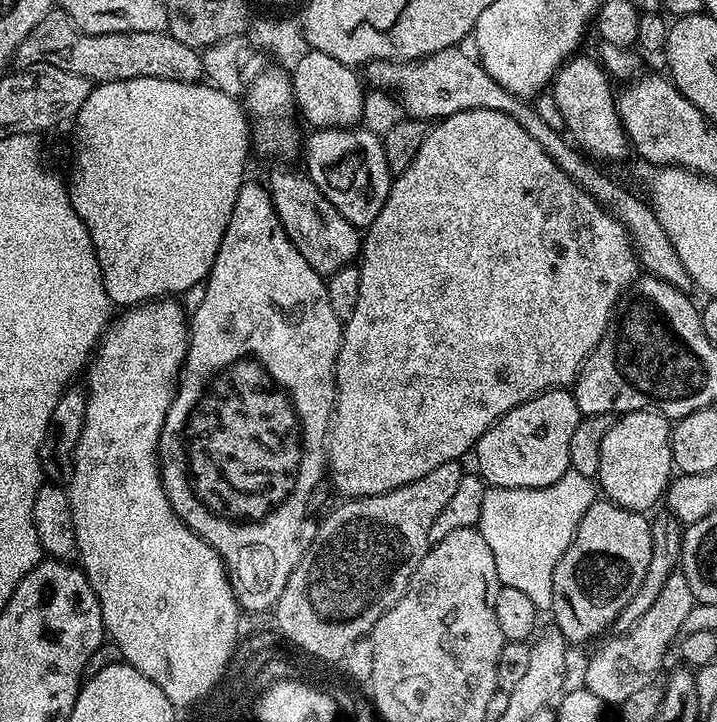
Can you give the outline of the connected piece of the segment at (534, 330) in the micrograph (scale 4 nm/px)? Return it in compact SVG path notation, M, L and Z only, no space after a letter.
M485 108L482 110L456 112L453 116L446 116L429 131L428 136L417 152L417 156L410 162L409 168L393 179L390 194L382 206L382 210L378 210L378 218L374 218L374 222L369 224L363 233L362 259L359 261L358 267L360 269L358 306L354 306L354 314L350 314L350 318L343 321L342 324L340 353L336 359L336 408L332 411L332 423L326 441L326 468L330 473L330 480L332 476L333 486L341 492L341 497L344 498L377 496L383 492L406 486L410 482L430 474L430 470L442 466L442 462L460 460L464 458L467 452L469 455L475 449L476 443L480 441L482 434L486 434L486 430L490 430L492 423L496 420L501 420L510 410L514 410L514 406L518 406L535 396L541 396L544 392L549 392L551 388L568 388L575 385L576 377L580 375L580 370L583 368L584 363L587 362L588 356L594 350L594 346L598 346L602 334L612 323L620 297L638 279L636 252L632 249L632 240L628 237L628 232L622 226L622 222L615 220L582 186L575 184L557 166L554 158L550 158L550 154L546 154L546 150L542 150L542 146L538 146L538 142L534 142L534 138L530 138L530 134L526 134L526 130L522 130L522 126L518 126L518 122L514 122L514 118L510 118L498 110L486 110Z

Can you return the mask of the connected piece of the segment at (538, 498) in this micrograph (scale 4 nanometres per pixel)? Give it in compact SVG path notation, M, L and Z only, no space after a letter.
M571 470L562 474L556 484L541 488L489 487L482 498L478 531L486 538L490 554L494 554L501 585L514 586L514 590L526 594L537 610L551 609L554 570L575 538L586 510L597 499L593 477Z

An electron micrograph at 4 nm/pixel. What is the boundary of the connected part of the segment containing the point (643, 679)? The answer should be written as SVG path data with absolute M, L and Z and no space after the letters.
M677 570L670 574L670 578L666 578L666 583L662 586L662 594L658 594L654 606L650 606L650 610L646 610L642 618L638 618L636 625L629 632L613 635L613 640L606 641L589 658L588 665L584 668L583 687L598 694L598 698L604 701L605 705L620 706L630 694L653 683L664 664L664 655L667 654L668 647L677 643L679 626L697 603L684 573Z

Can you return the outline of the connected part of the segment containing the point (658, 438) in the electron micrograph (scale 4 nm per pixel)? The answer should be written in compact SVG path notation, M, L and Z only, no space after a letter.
M645 410L626 412L613 419L606 438L602 438L602 466L598 477L599 487L611 503L631 512L647 513L647 508L654 507L659 500L661 503L673 476L669 417Z

